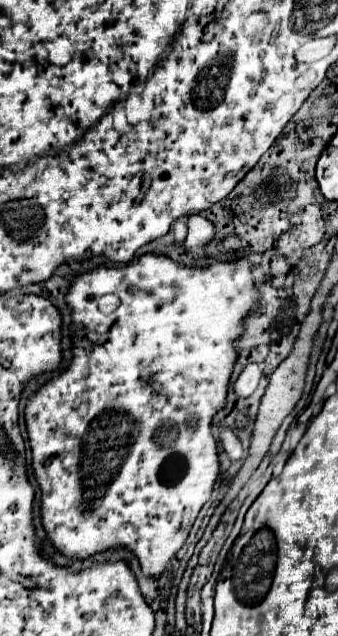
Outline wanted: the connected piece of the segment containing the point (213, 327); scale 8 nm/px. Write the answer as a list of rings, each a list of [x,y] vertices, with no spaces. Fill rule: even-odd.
[[[147,253],[123,267],[99,267],[91,273],[79,275],[67,291],[67,303],[71,307],[73,323],[79,325],[75,333],[77,341],[73,345],[73,361],[67,367],[67,371],[63,371],[57,379],[51,379],[49,383],[45,383],[25,407],[25,423],[27,423],[29,443],[31,443],[33,471],[41,489],[43,527],[51,543],[69,557],[85,559],[97,551],[121,545],[121,547],[129,547],[139,557],[139,563],[145,575],[159,577],[165,565],[171,561],[171,557],[181,549],[183,541],[187,539],[189,529],[199,509],[209,499],[213,483],[219,475],[217,443],[209,427],[211,427],[211,417],[221,407],[225,407],[227,385],[233,371],[233,363],[237,359],[233,339],[241,335],[245,315],[257,305],[257,291],[255,291],[255,283],[251,275],[251,263],[237,261],[233,265],[227,265],[225,261],[207,261],[205,267],[185,267],[185,265],[169,261],[163,255]],[[103,295],[119,297],[119,307],[113,313],[99,311],[99,299]]]

